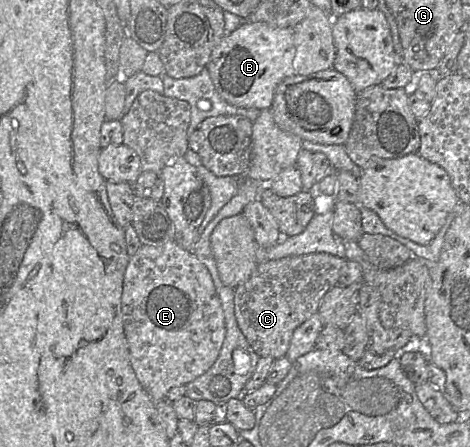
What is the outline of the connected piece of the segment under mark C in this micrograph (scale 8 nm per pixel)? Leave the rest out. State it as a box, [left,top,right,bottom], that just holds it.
[234,253,346,358]

